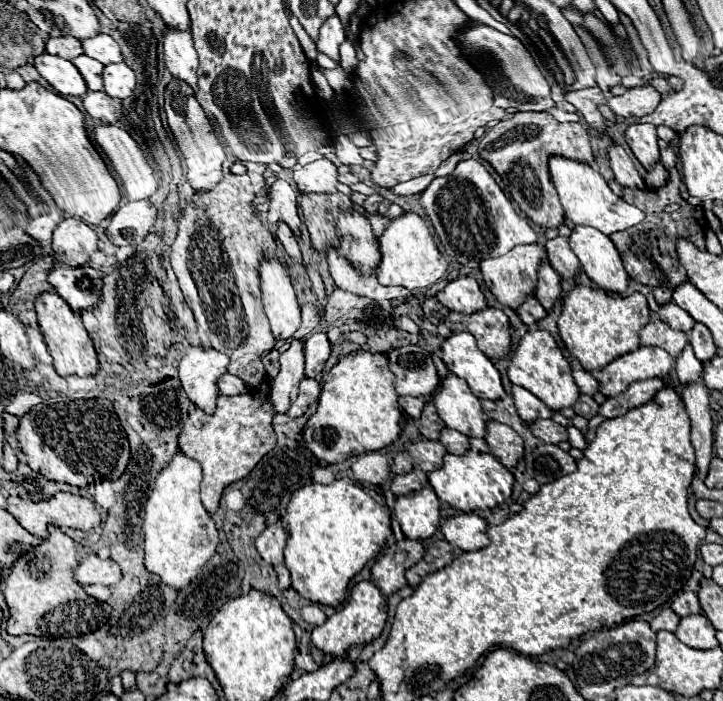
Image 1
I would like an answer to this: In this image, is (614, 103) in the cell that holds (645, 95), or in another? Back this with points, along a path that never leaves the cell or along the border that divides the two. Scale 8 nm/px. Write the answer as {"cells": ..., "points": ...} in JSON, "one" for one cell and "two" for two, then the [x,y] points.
{"cells":"one","points":[[630,105]]}

